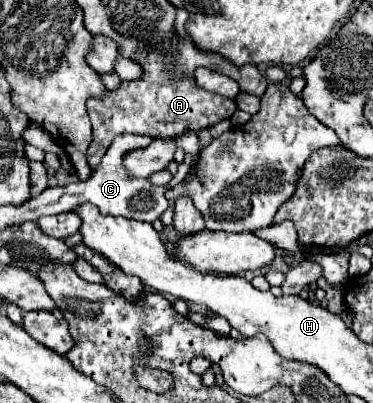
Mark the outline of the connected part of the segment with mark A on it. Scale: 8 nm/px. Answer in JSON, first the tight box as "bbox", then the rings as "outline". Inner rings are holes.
{"bbox":[86,39,268,169],"outline":[[[178,39],[176,45],[162,45],[160,49],[154,49],[148,55],[138,55],[134,59],[144,69],[144,75],[140,79],[124,81],[120,89],[108,91],[104,99],[88,99],[86,103],[92,121],[92,131],[94,131],[94,139],[88,147],[88,165],[92,169],[98,167],[112,139],[120,133],[148,135],[154,139],[172,139],[186,131],[196,133],[202,127],[212,127],[218,121],[232,117],[232,113],[236,111],[234,99],[198,87],[192,79],[196,67],[208,67],[212,71],[228,75],[240,85],[240,91],[248,91],[258,97],[268,87],[266,77],[256,69],[256,65],[238,67],[218,53],[206,53],[196,49],[194,43],[186,39]]]}

